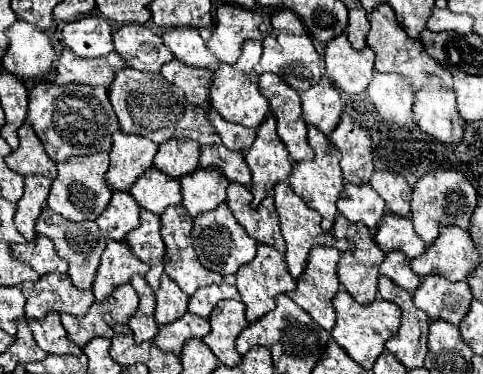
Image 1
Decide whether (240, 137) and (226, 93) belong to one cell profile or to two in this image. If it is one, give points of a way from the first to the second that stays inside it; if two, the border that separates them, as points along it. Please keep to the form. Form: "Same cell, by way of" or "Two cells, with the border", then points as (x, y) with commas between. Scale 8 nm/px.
Two cells, with the border (212, 107), (217, 112), (219, 112), (219, 114), (221, 114), (221, 116), (223, 116), (225, 120), (256, 130)

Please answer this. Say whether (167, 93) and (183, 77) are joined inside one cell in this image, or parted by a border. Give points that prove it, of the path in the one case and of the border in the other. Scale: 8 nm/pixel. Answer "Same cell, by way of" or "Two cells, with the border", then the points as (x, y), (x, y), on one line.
Two cells, with the border (160, 73), (167, 82), (173, 83), (183, 90), (186, 99), (193, 106), (202, 106), (202, 103), (209, 102)

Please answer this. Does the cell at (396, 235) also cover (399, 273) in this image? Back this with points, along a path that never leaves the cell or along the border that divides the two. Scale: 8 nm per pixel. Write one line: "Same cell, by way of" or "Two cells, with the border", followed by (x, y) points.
Two cells, with the border (386, 253), (392, 252), (393, 250), (400, 250), (405, 256), (407, 256), (408, 259), (410, 259)

